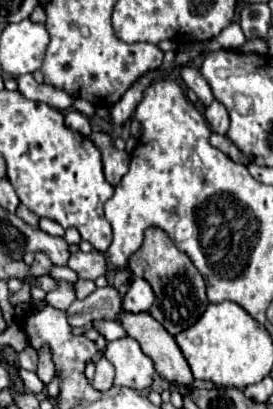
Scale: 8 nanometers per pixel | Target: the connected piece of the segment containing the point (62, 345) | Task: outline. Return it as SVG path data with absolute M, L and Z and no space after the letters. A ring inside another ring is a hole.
M46 306L42 312L40 310L32 310L30 314L26 314L26 318L22 320L22 326L28 334L28 342L32 348L42 348L42 346L50 346L52 350L52 358L56 364L56 372L62 372L62 378L70 378L70 374L84 374L85 364L94 358L96 354L96 346L94 342L90 342L84 336L74 336L70 332L70 326L66 322L66 312L56 310L52 306Z

